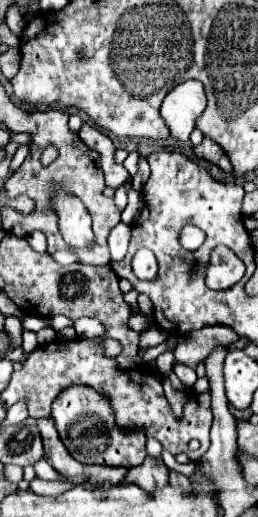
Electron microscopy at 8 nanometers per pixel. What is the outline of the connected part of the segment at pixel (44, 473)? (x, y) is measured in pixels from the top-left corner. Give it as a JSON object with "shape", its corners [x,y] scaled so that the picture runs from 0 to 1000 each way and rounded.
{"shape":[[[174,888],[143,892],[128,903],[136,903],[136,915],[143,915],[143,923],[151,923],[151,926],[190,926],[190,930],[229,926],[229,919],[213,919],[205,903],[198,903],[198,899],[190,899]]]}

